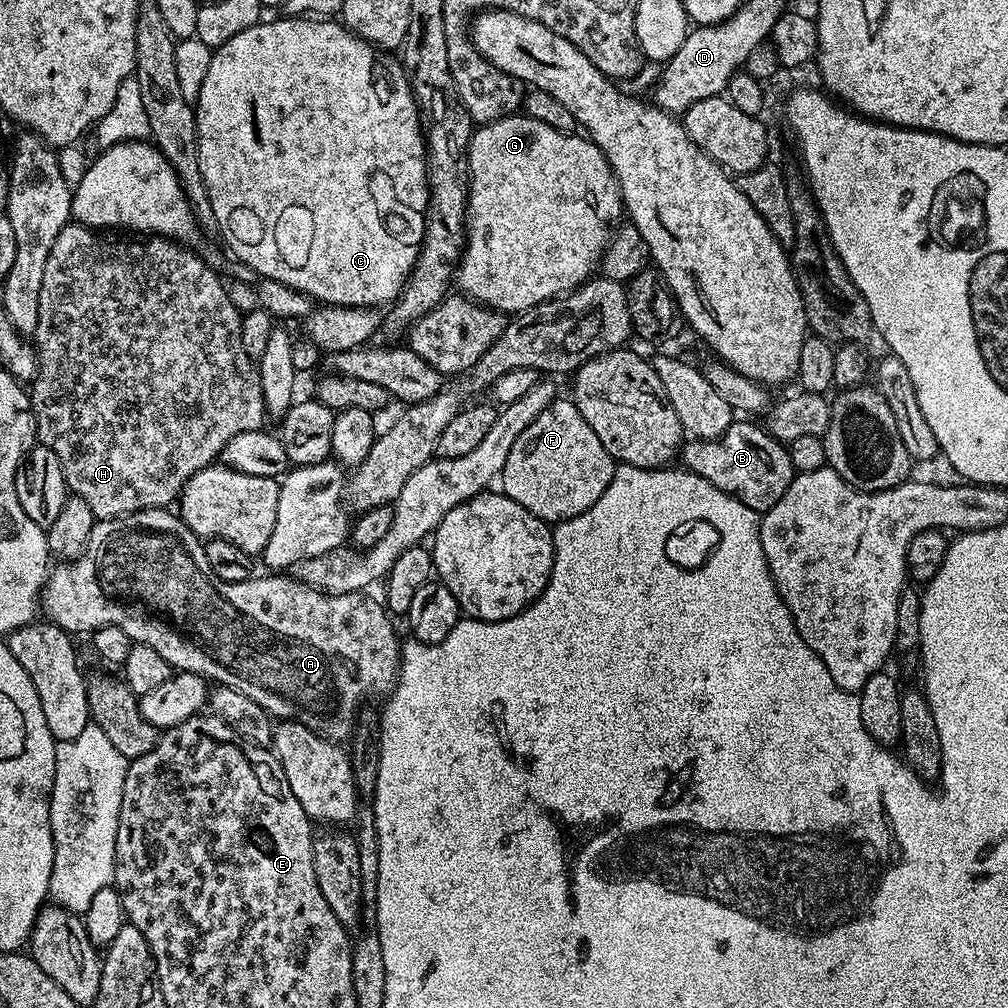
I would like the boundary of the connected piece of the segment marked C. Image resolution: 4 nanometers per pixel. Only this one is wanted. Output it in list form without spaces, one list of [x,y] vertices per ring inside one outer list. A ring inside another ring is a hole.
[[[285,18],[286,20],[265,19],[259,24],[250,26],[250,30],[242,30],[242,34],[234,34],[230,42],[226,42],[222,47],[215,49],[210,58],[210,70],[206,70],[206,82],[202,82],[202,90],[198,94],[194,111],[196,113],[196,141],[198,142],[198,162],[202,170],[204,185],[210,198],[210,206],[214,210],[215,227],[220,227],[220,232],[224,235],[224,240],[228,243],[228,248],[249,268],[252,272],[257,272],[257,277],[274,282],[282,282],[302,294],[306,294],[314,302],[321,305],[337,304],[343,308],[375,308],[379,309],[380,304],[388,306],[395,301],[408,282],[408,277],[412,275],[412,267],[416,264],[416,259],[420,256],[420,245],[424,242],[424,221],[428,210],[428,145],[424,143],[424,129],[422,127],[422,117],[420,105],[416,103],[416,96],[412,93],[412,85],[408,74],[404,70],[403,63],[396,60],[395,55],[385,54],[378,50],[373,44],[368,44],[360,36],[356,36],[349,28],[345,28],[343,23],[332,18]]]

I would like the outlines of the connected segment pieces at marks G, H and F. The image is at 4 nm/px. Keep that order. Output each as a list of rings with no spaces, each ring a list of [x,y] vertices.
[[[527,114],[504,116],[489,124],[481,124],[473,131],[472,141],[468,143],[468,211],[466,213],[466,243],[460,257],[460,267],[456,269],[455,283],[460,284],[459,291],[470,300],[493,308],[495,312],[519,314],[529,312],[534,306],[545,304],[547,300],[555,300],[557,296],[572,292],[579,288],[585,280],[593,275],[594,270],[601,267],[601,260],[609,249],[608,231],[612,223],[622,216],[620,187],[616,181],[610,162],[606,162],[606,154],[588,139],[587,135],[576,136],[572,132],[560,132],[554,126],[546,126],[546,122],[538,122]]]
[[[70,222],[58,234],[58,238],[54,238],[54,246],[50,246],[50,258],[46,258],[46,271],[42,273],[42,294],[38,294],[38,326],[34,333],[37,366],[36,378],[30,384],[30,395],[32,398],[32,413],[36,419],[36,439],[50,450],[54,450],[54,454],[62,466],[64,482],[68,486],[69,493],[78,498],[83,498],[96,517],[109,520],[115,516],[128,516],[131,512],[141,512],[147,508],[168,508],[171,505],[171,500],[173,503],[183,492],[186,482],[191,476],[198,470],[207,468],[209,464],[213,463],[219,457],[220,451],[226,446],[226,442],[230,442],[230,438],[234,438],[234,434],[263,429],[265,427],[266,413],[257,365],[248,357],[246,350],[242,350],[241,309],[236,309],[235,302],[228,297],[228,292],[224,289],[223,282],[216,277],[217,269],[209,264],[203,255],[199,256],[196,250],[193,250],[189,245],[181,244],[178,240],[170,240],[166,236],[128,238],[132,240],[107,240],[104,236],[107,235],[101,234],[95,228],[88,228],[84,224]]]
[[[557,398],[518,434],[514,446],[510,446],[510,458],[506,458],[502,473],[502,491],[539,520],[569,520],[590,510],[602,498],[616,466],[617,461],[598,442],[598,434],[590,430],[586,418],[578,414],[571,399]]]

